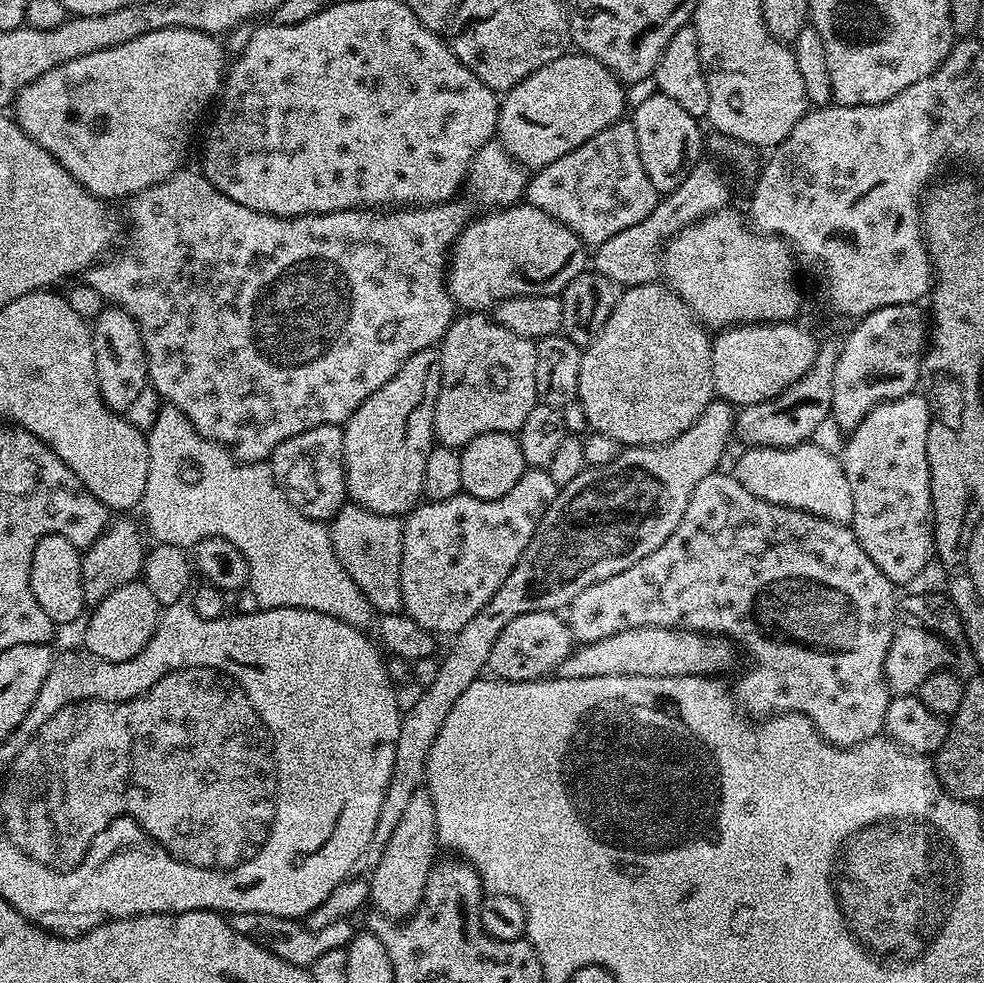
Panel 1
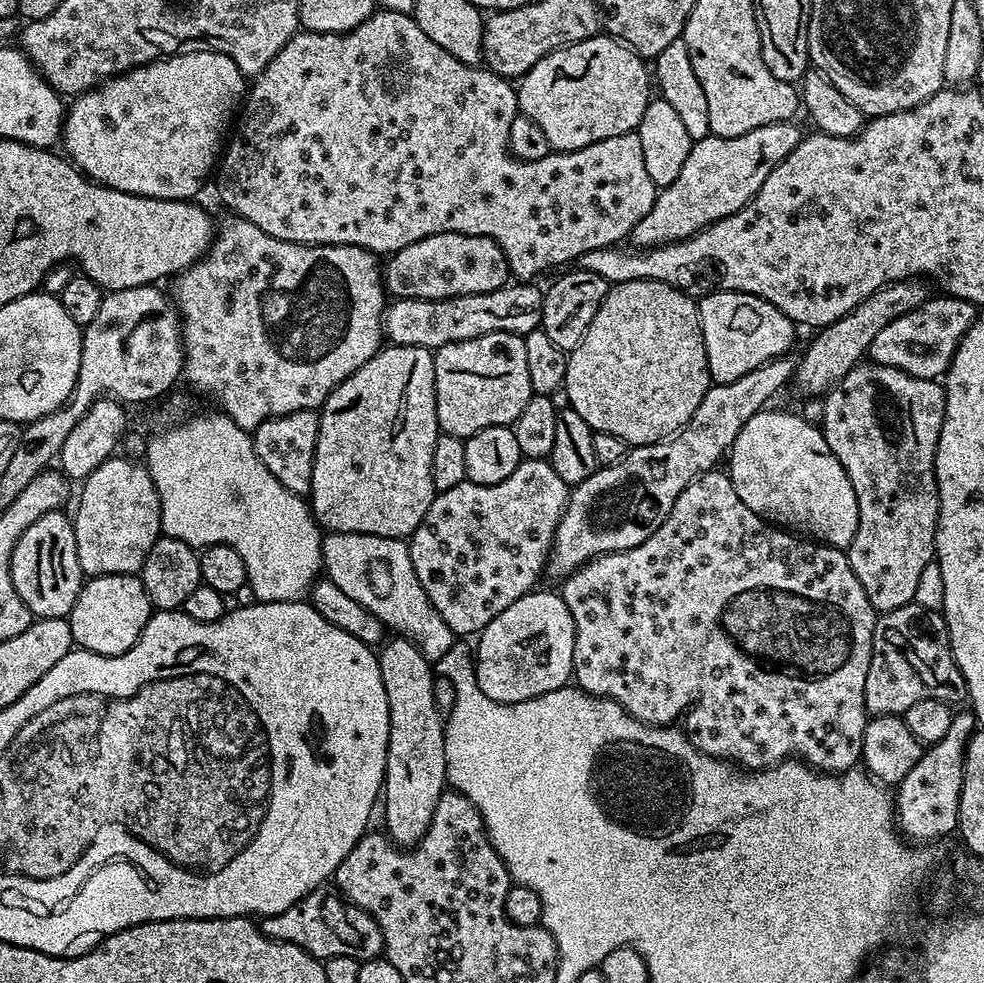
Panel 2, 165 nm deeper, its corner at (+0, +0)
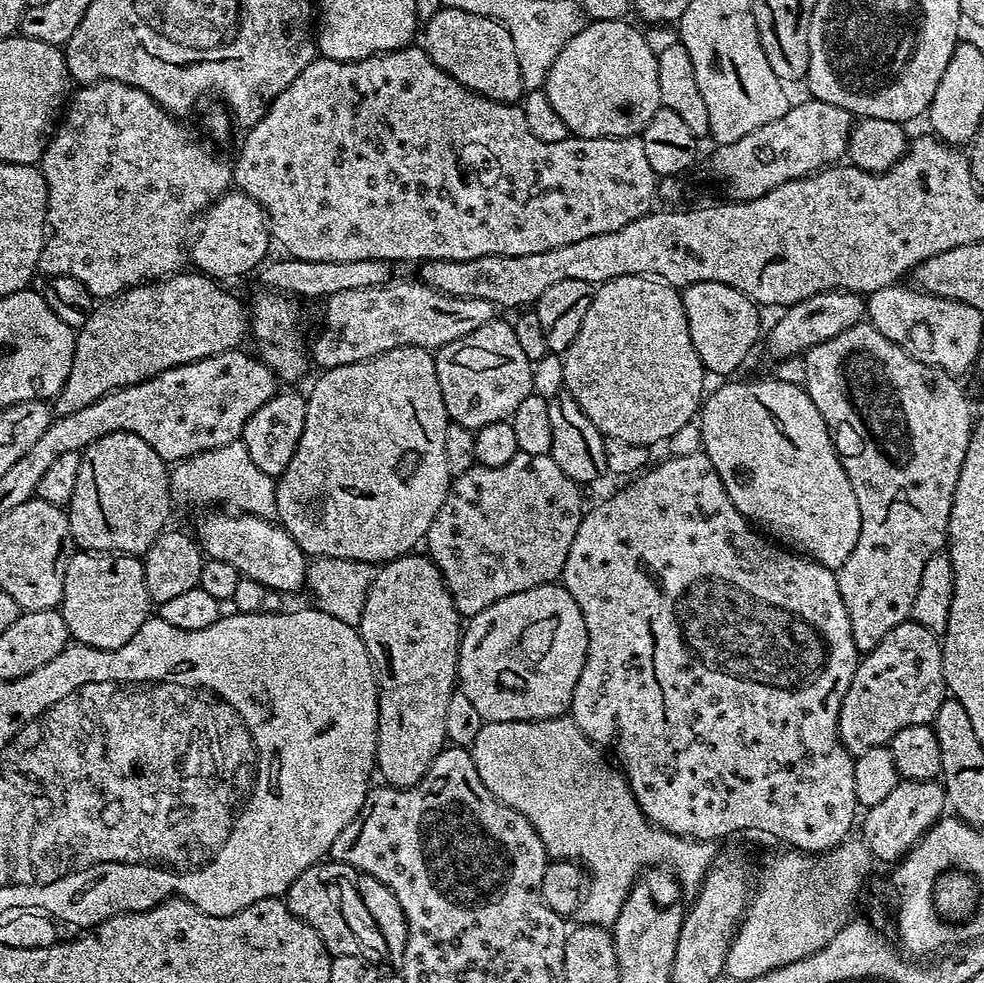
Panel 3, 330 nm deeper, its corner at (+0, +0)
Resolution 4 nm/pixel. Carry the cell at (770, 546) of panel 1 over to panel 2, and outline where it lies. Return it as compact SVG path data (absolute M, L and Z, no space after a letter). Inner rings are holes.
M713 470L711 472L703 472L697 480L690 482L690 486L686 486L686 490L682 490L682 494L678 494L678 502L674 502L674 506L670 510L666 522L662 522L662 526L658 526L658 530L654 530L654 534L650 534L650 538L646 538L646 542L642 542L630 550L608 552L605 556L595 556L591 562L582 565L577 572L567 577L563 581L563 584L564 589L562 589L562 595L566 606L570 610L570 618L574 618L574 634L576 635L574 638L574 662L572 663L575 687L590 693L591 696L604 696L607 700L618 702L635 720L641 720L644 724L672 726L679 722L682 725L684 735L687 736L688 741L695 748L702 750L707 756L712 756L716 760L729 761L744 770L775 768L782 761L795 758L807 764L810 768L815 768L822 772L839 774L848 771L850 768L857 767L861 763L862 738L866 734L866 726L870 719L866 706L864 705L866 670L870 670L870 654L872 653L874 626L876 625L878 613L874 610L874 606L870 606L870 598L866 598L866 590L862 590L862 582L858 582L858 574L854 574L854 570L848 561L848 553L845 549L831 548L829 544L822 544L813 542L808 538L801 538L791 531L785 530L767 520L763 520L758 514L754 514L754 510L750 510L750 506L746 506L746 502L742 502L742 498L738 498L738 490L734 490L732 480L728 476L727 471Z

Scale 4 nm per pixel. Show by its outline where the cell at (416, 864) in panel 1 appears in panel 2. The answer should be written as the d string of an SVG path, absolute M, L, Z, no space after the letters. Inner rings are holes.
M405 638L392 639L396 640L389 639L378 652L390 714L382 812L384 808L388 839L409 849L426 834L434 818L438 798L446 791L448 771L444 749L445 721L434 702L433 665L412 641Z

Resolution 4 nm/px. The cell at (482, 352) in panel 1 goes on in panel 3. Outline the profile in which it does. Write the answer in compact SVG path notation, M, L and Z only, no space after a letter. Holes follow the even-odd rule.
M503 318L494 319L474 330L474 334L442 346L435 357L438 386L451 423L475 430L490 426L490 422L511 421L522 398L533 395L533 361L526 358L518 334L514 334L512 324Z

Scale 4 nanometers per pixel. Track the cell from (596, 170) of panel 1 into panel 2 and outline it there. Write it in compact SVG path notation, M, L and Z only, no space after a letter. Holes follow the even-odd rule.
M377 10L365 18L361 24L354 26L348 32L305 32L300 30L297 31L296 35L289 38L286 46L282 46L282 50L278 50L278 54L274 54L274 58L266 66L266 70L259 72L251 81L250 87L246 92L246 99L242 104L242 111L239 113L239 116L241 115L240 125L237 126L236 133L232 136L232 141L229 144L227 141L226 147L219 157L218 167L214 172L214 184L216 180L216 188L220 191L220 200L229 208L229 213L241 216L246 222L254 222L254 226L258 226L258 230L266 230L266 234L270 234L274 238L282 238L286 242L298 242L299 244L345 244L346 246L365 248L366 251L377 254L391 254L434 234L446 234L447 232L474 234L475 236L485 236L494 242L498 242L498 246L508 263L509 273L517 281L532 282L537 279L535 276L539 272L544 272L547 268L557 267L556 269L559 269L561 266L571 265L568 264L571 260L572 263L579 261L580 256L590 250L611 248L619 245L623 241L620 240L623 236L624 239L631 237L634 226L638 226L638 222L642 222L642 218L646 218L646 214L650 214L650 206L654 206L658 189L656 183L650 178L650 174L646 170L646 162L642 158L642 142L640 141L639 131L618 134L614 138L602 138L590 146L579 148L573 152L557 152L552 150L549 151L546 158L538 158L537 160L519 160L517 156L513 156L508 150L508 131L510 130L510 111L508 112L508 104L510 108L510 97L513 95L513 92L514 84L509 77L499 76L497 72L493 72L487 66L463 64L458 58L454 58L454 54L446 54L446 50L442 50L442 46L438 46L438 42L434 42L434 38L426 35L422 30L422 26L418 26L418 22L413 20L411 15L406 12Z

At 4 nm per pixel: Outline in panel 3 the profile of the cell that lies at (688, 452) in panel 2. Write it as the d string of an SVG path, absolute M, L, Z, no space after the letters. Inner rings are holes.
M819 292L797 304L789 304L779 313L776 325L767 329L768 352L776 359L783 362L799 357L814 346L822 342L830 342L838 334L850 330L861 323L866 316L866 300L858 292Z

